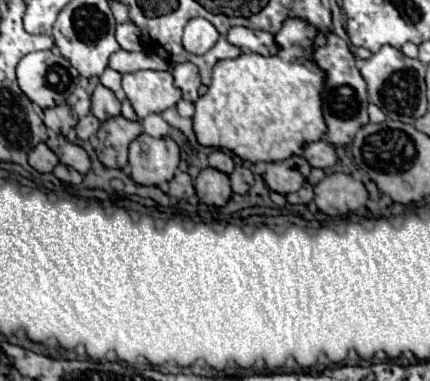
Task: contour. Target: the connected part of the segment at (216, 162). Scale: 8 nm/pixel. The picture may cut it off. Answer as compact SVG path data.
M215 149L211 155L209 155L209 167L215 167L215 169L219 169L219 171L223 171L223 173L233 173L233 157L231 157L231 153L225 153L225 151L221 151L221 149Z

